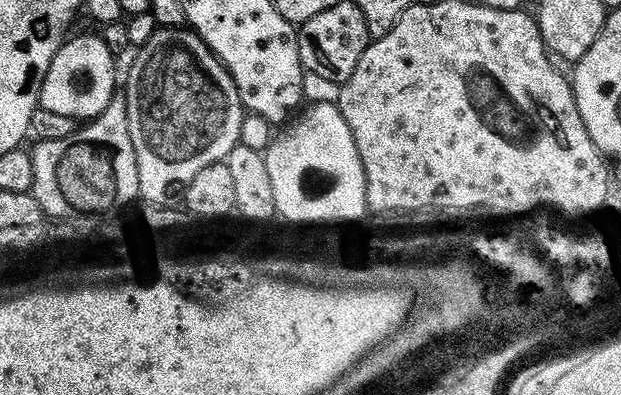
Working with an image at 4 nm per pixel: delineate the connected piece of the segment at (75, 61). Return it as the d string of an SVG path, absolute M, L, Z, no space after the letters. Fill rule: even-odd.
M103 34L74 35L65 38L58 53L54 53L54 61L50 61L50 69L46 69L46 77L40 86L39 106L51 109L53 113L62 113L77 121L91 121L112 105L113 98L117 94L116 63L118 59L106 45Z

